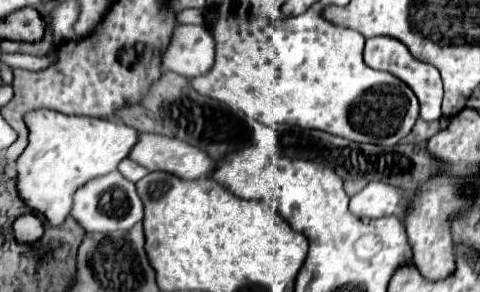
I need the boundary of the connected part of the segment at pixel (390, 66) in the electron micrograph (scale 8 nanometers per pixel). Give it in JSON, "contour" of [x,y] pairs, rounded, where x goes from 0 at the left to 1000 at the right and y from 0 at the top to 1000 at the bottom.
{"contour":[[[773,127],[760,147],[760,216],[798,236],[810,250],[823,250],[823,264],[835,264],[869,325],[873,360],[877,360],[877,408],[881,414],[915,414],[923,401],[919,387],[919,332],[923,332],[923,284],[915,264],[915,243],[902,223],[890,223],[881,209],[869,209],[856,195],[856,175],[827,134],[819,127]]]}

